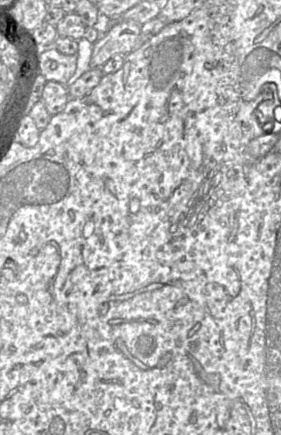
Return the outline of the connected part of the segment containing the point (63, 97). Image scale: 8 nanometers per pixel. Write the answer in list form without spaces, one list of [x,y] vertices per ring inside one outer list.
[[[54,81],[45,83],[41,99],[32,107],[28,115],[41,131],[49,124],[53,115],[62,112],[70,100],[68,87]]]

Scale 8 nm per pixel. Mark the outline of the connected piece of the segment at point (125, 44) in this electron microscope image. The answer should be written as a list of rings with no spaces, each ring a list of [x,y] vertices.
[[[118,22],[93,44],[91,68],[101,68],[114,56],[127,56],[138,48],[141,25],[136,22]]]

